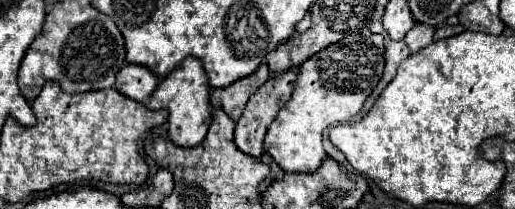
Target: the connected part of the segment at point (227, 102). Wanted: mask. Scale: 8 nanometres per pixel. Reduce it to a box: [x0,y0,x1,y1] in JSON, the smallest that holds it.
[210,63,270,121]

